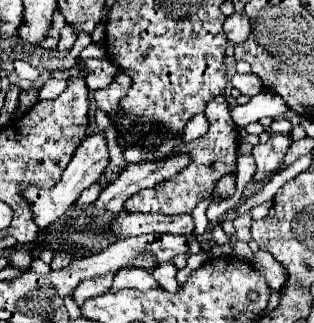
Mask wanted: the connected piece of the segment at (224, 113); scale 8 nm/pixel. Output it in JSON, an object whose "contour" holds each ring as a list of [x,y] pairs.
{"contour":[[[222,97],[222,101],[214,99],[208,103],[208,121],[210,121],[210,129],[206,135],[200,137],[200,141],[192,141],[192,143],[182,143],[180,147],[174,149],[176,153],[192,153],[192,161],[188,163],[188,167],[182,171],[182,175],[176,175],[160,185],[156,185],[154,189],[144,189],[138,191],[136,195],[132,195],[126,203],[124,209],[126,211],[138,211],[138,213],[168,213],[168,215],[178,215],[178,213],[192,213],[196,203],[202,201],[204,197],[210,197],[214,191],[214,185],[220,177],[224,177],[230,171],[236,171],[236,149],[238,149],[238,131],[236,125],[230,117],[230,109],[226,99]]]}

